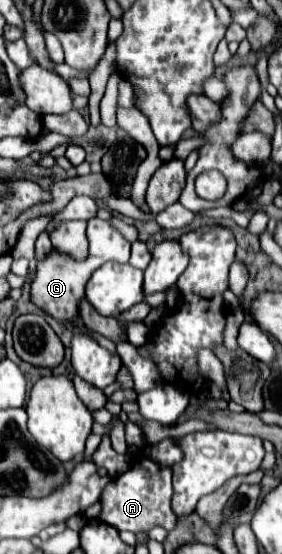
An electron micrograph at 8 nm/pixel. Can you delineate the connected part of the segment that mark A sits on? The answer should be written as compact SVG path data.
M139 457L129 471L109 481L109 487L101 493L99 519L113 525L119 531L149 531L153 525L161 525L167 531L175 527L177 517L171 511L171 469L155 463L149 457Z

